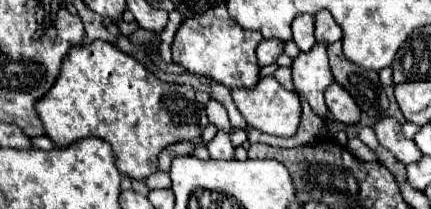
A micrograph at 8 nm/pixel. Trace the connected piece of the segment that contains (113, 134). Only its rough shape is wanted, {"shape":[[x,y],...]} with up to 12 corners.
{"shape":[[108,41],[72,47],[36,103],[46,135],[112,145],[146,179],[208,125],[192,87]]}

